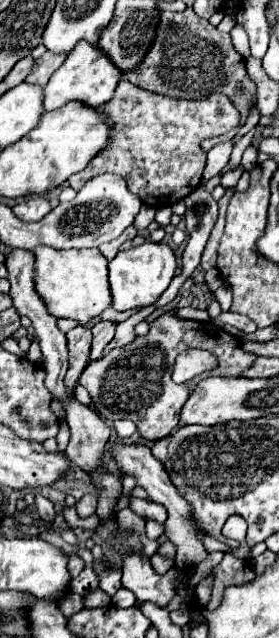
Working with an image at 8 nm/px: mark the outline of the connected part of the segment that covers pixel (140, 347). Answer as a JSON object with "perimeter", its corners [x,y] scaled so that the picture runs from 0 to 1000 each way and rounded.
{"perimeter":[[[606,484],[563,500],[534,503],[527,525],[484,528],[448,544],[398,547],[369,563],[319,566],[319,572],[297,578],[283,591],[283,600],[326,619],[326,638],[362,654],[398,660],[470,657],[491,666],[505,685],[534,691],[599,685],[642,666],[649,638],[692,616],[699,603],[720,597],[692,594],[656,603],[620,600],[613,585],[627,563],[649,550],[720,544],[771,553],[785,560],[785,575],[763,582],[763,588],[792,591],[864,591],[878,578],[892,578],[892,572],[907,572],[907,566],[921,563],[921,556],[864,547],[864,534],[842,525],[821,525],[799,516],[749,506],[642,500],[627,487],[634,484]]]}

